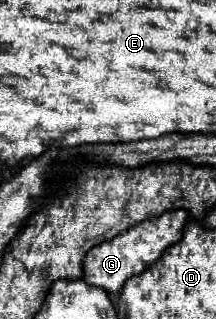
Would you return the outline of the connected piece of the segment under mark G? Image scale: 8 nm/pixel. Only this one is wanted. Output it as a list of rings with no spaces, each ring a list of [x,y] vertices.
[[[171,210],[161,216],[143,220],[141,224],[127,228],[113,240],[91,248],[83,262],[83,280],[91,286],[105,288],[107,292],[119,292],[131,276],[137,276],[147,268],[151,268],[151,264],[159,260],[159,256],[167,250],[167,246],[177,244],[181,240],[181,232],[187,220],[189,220],[189,214],[185,210]]]

